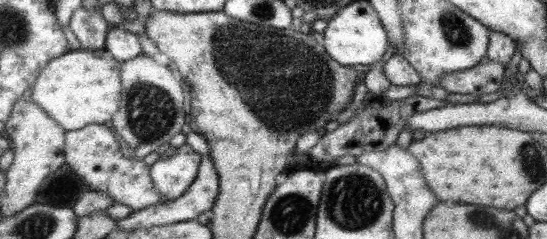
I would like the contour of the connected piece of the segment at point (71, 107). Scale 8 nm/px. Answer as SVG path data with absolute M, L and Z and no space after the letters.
M69 51L51 60L31 86L31 98L65 130L105 124L119 110L122 78L118 61L97 57L92 51Z

